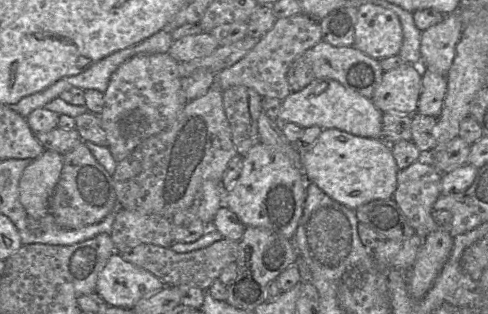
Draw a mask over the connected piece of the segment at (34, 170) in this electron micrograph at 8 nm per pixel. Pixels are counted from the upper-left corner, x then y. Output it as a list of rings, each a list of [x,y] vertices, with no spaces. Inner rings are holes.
[[[44,152],[24,169],[19,181],[19,198],[27,213],[29,229],[41,233],[39,221],[49,213],[50,197],[59,181],[63,155]]]

